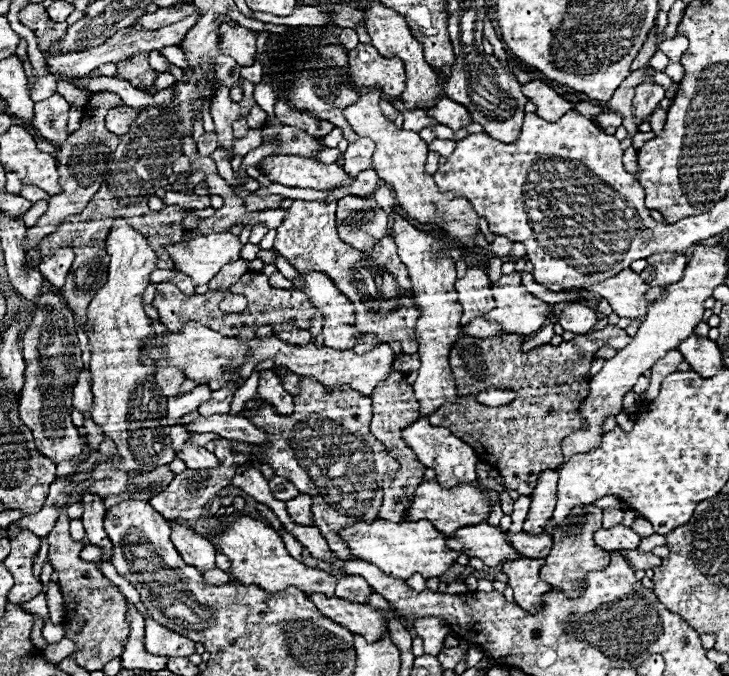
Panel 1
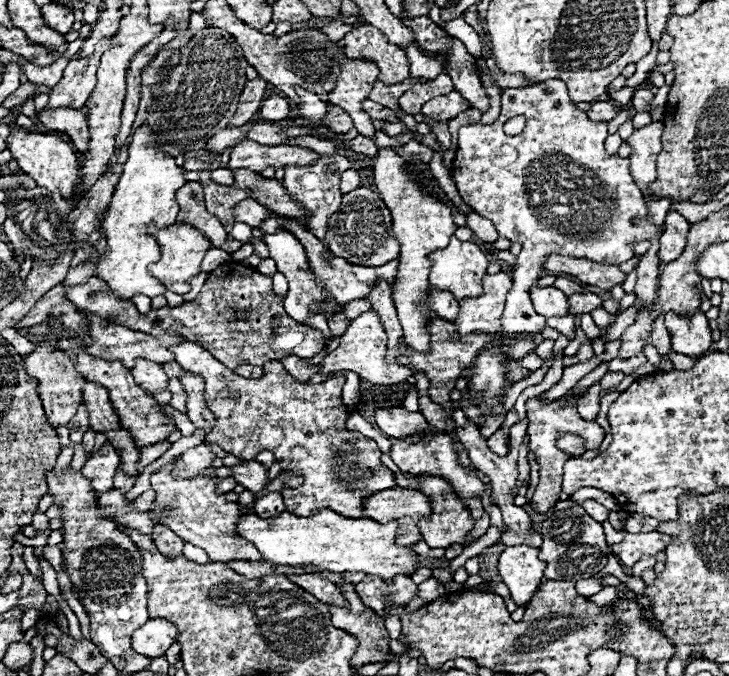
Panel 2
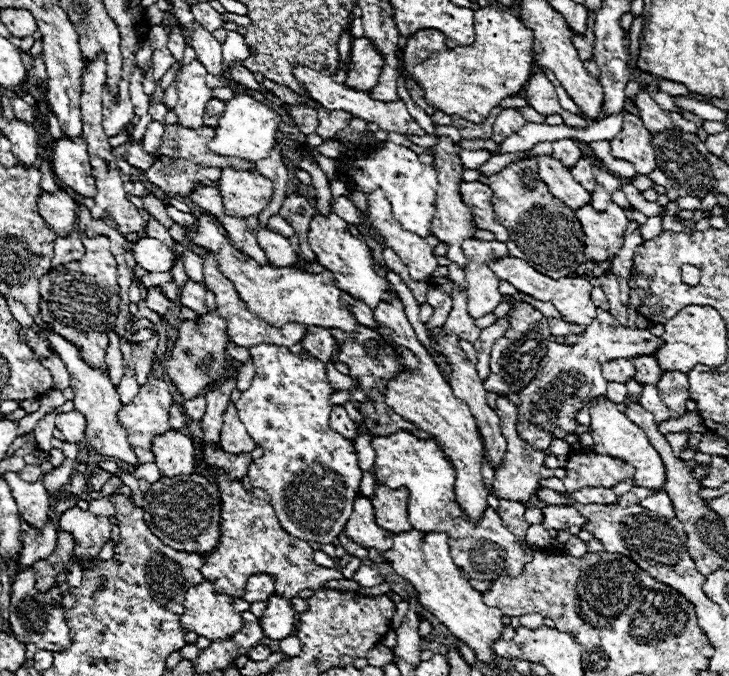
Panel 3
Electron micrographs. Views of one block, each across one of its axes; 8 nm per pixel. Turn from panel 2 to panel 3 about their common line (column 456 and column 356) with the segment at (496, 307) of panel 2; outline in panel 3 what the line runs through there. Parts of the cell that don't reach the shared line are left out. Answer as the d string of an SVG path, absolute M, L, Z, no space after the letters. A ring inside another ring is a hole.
M198 216L198 230L196 234L186 230L186 238L200 246L202 250L218 254L218 262L222 266L222 274L232 280L238 296L246 306L258 314L262 320L284 326L286 322L320 326L320 328L338 328L344 332L354 332L358 328L356 316L340 304L342 290L334 282L334 274L330 270L322 274L306 274L296 268L274 268L274 266L260 266L250 256L236 250L230 240L220 232L218 224L210 216Z

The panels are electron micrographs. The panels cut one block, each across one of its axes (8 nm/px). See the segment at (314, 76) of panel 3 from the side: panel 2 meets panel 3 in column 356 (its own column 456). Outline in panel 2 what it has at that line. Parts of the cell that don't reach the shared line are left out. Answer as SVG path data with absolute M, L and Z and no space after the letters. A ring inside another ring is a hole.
M454 90L446 96L438 96L438 98L432 98L430 102L426 102L422 106L422 114L436 122L448 122L468 108L470 108L470 102L466 102L466 98L462 98L462 94Z

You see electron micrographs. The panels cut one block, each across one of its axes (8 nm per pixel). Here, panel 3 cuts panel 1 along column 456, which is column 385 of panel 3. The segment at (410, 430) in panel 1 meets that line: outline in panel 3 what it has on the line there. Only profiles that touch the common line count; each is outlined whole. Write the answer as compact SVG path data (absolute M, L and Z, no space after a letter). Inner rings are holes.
M396 432L392 436L372 438L372 448L376 452L376 464L372 470L376 482L390 488L408 488L408 520L412 528L418 528L422 532L446 532L450 536L450 554L454 564L460 566L470 578L496 580L504 572L520 574L522 566L532 560L514 540L514 534L506 526L502 526L498 514L492 508L486 508L476 524L464 514L454 494L456 470L434 440L418 440L408 432Z

